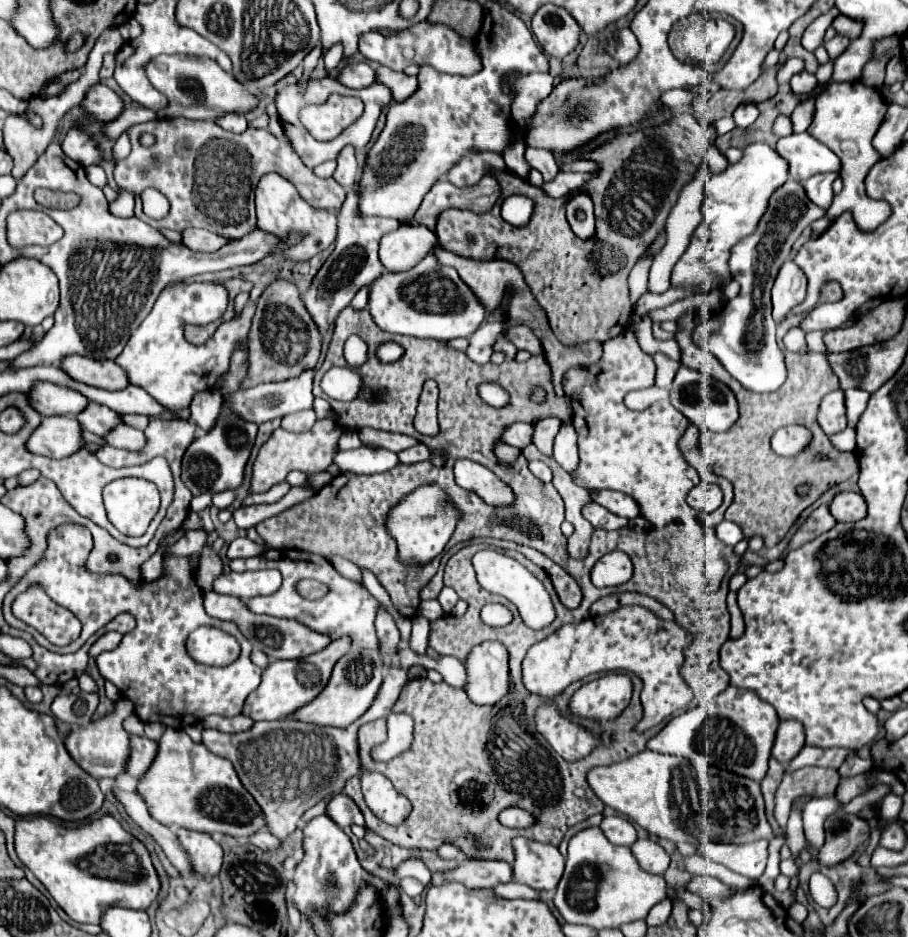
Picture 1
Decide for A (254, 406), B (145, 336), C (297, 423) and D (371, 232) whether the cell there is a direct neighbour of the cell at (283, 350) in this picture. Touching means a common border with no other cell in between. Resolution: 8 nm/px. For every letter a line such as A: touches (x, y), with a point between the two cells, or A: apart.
A: touches (277, 381)
B: touches (250, 324)
C: apart
D: touches (311, 316)

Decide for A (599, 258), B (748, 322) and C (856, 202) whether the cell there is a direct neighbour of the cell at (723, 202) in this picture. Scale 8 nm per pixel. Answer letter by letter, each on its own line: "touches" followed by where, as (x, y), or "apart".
A: touches (720, 170)
B: touches (754, 230)
C: apart

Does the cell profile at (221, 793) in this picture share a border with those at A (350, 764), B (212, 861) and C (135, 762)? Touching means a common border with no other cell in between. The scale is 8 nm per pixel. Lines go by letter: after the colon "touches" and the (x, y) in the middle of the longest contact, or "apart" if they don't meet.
A: touches (239, 780)
B: touches (196, 830)
C: touches (153, 760)

